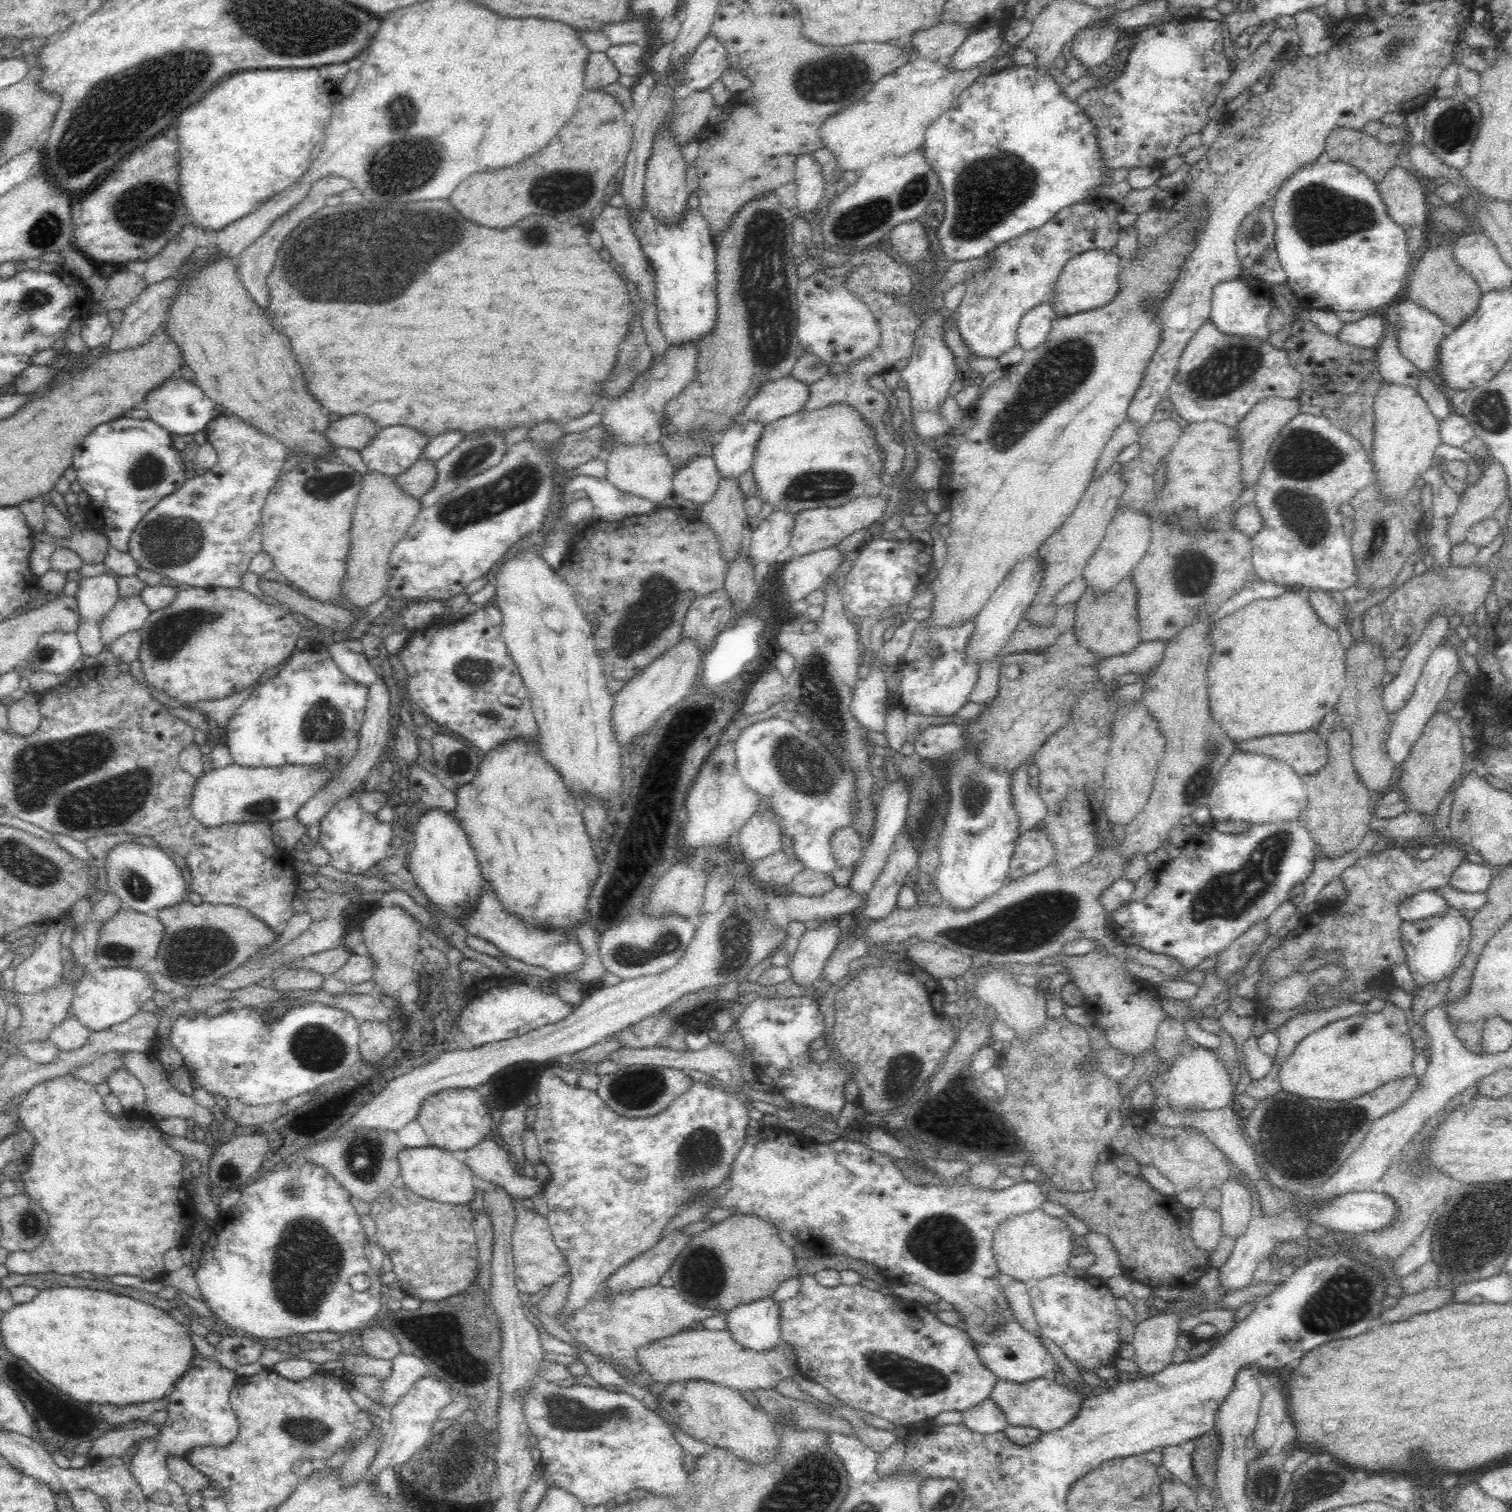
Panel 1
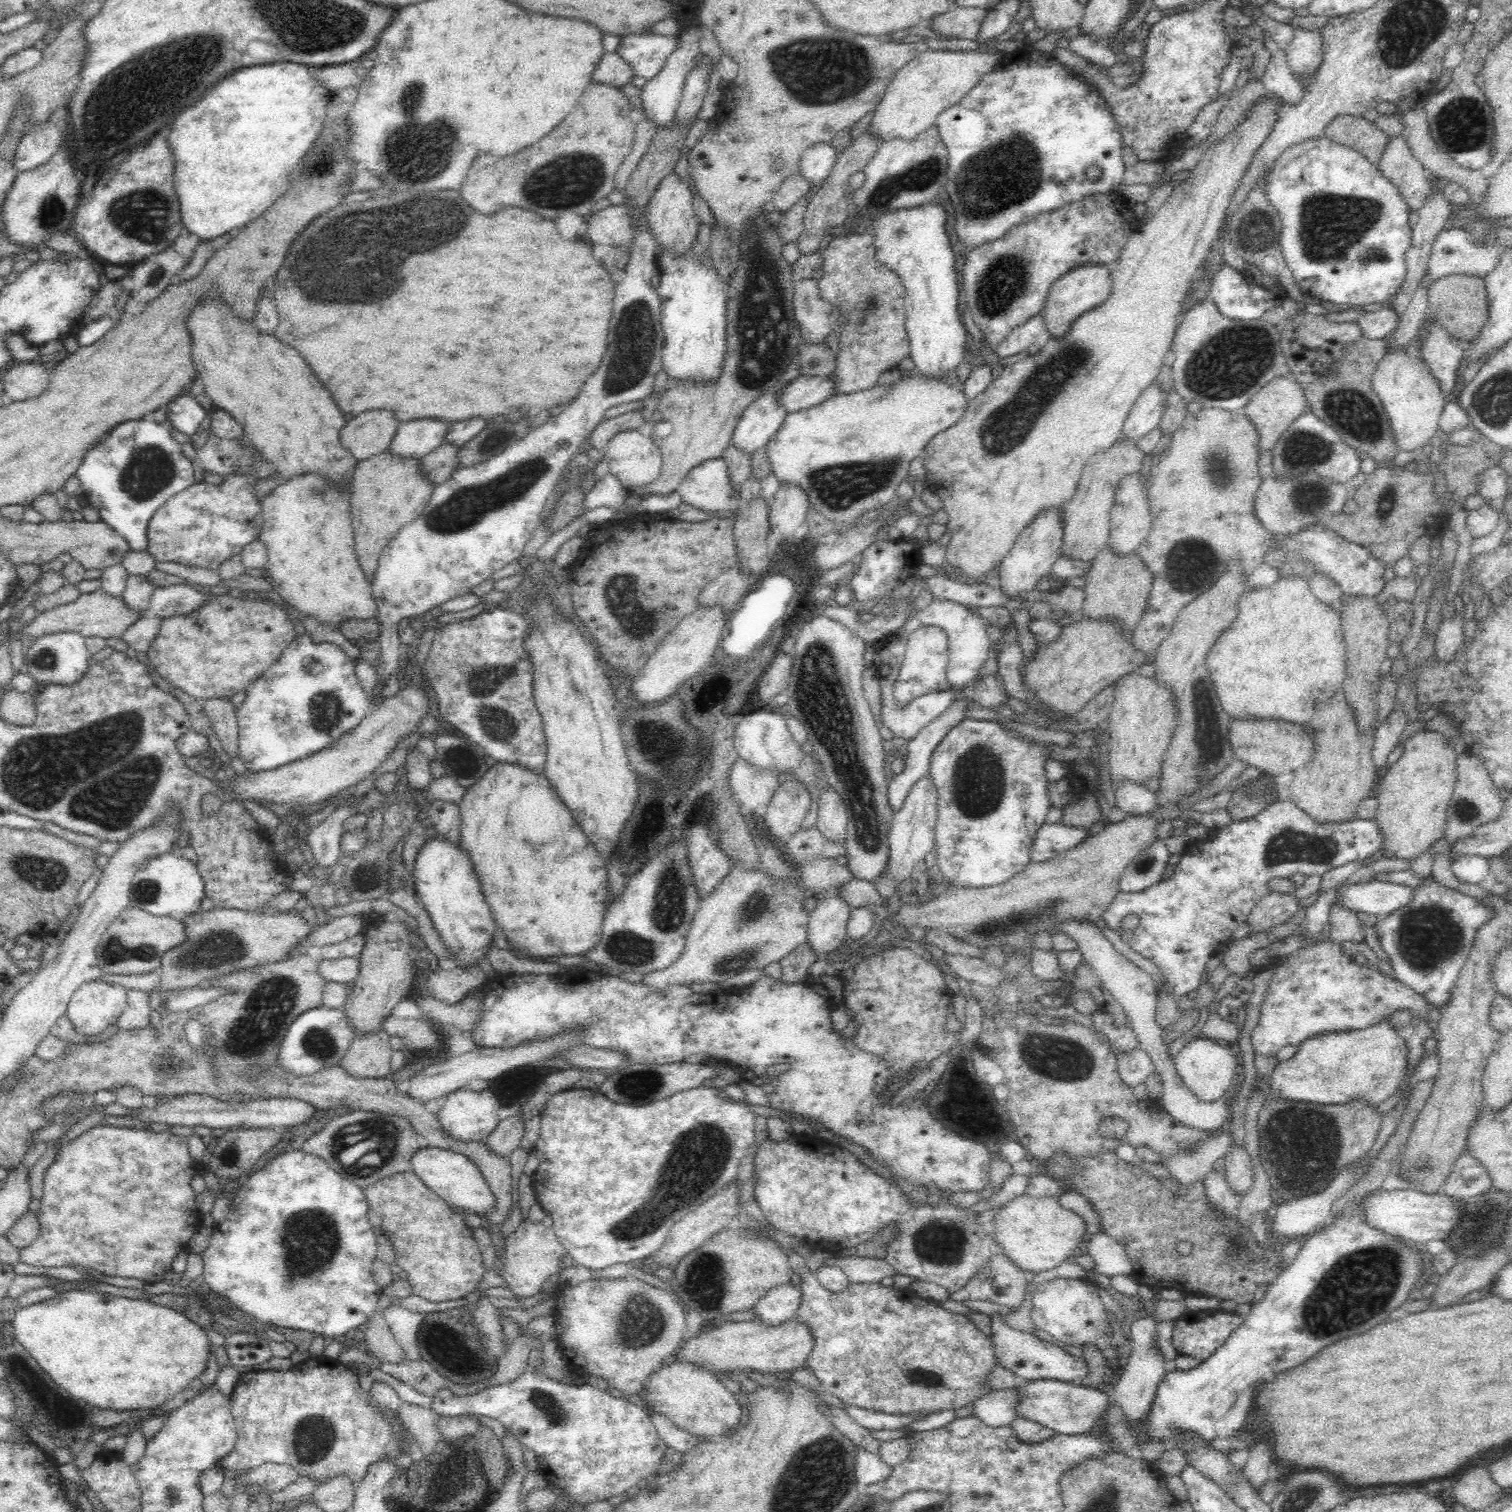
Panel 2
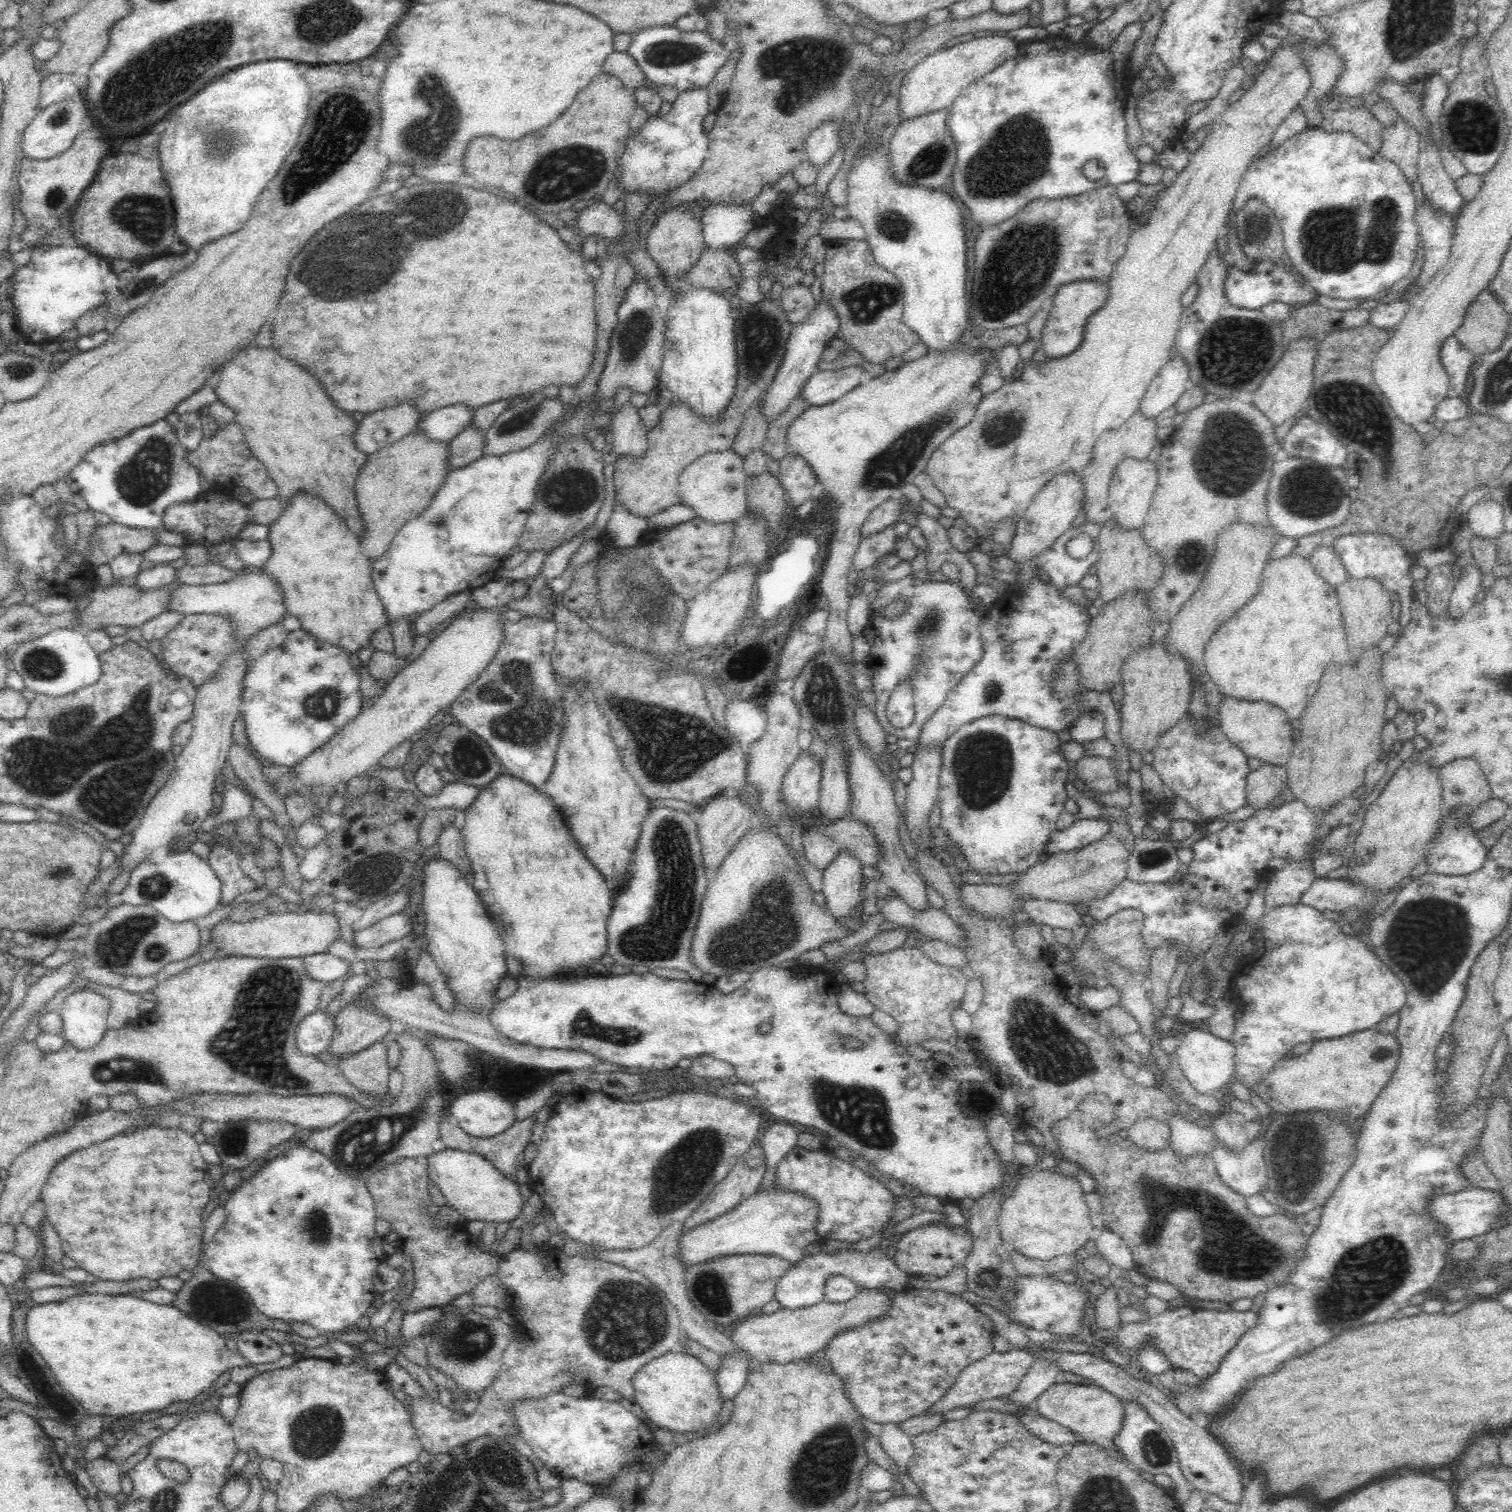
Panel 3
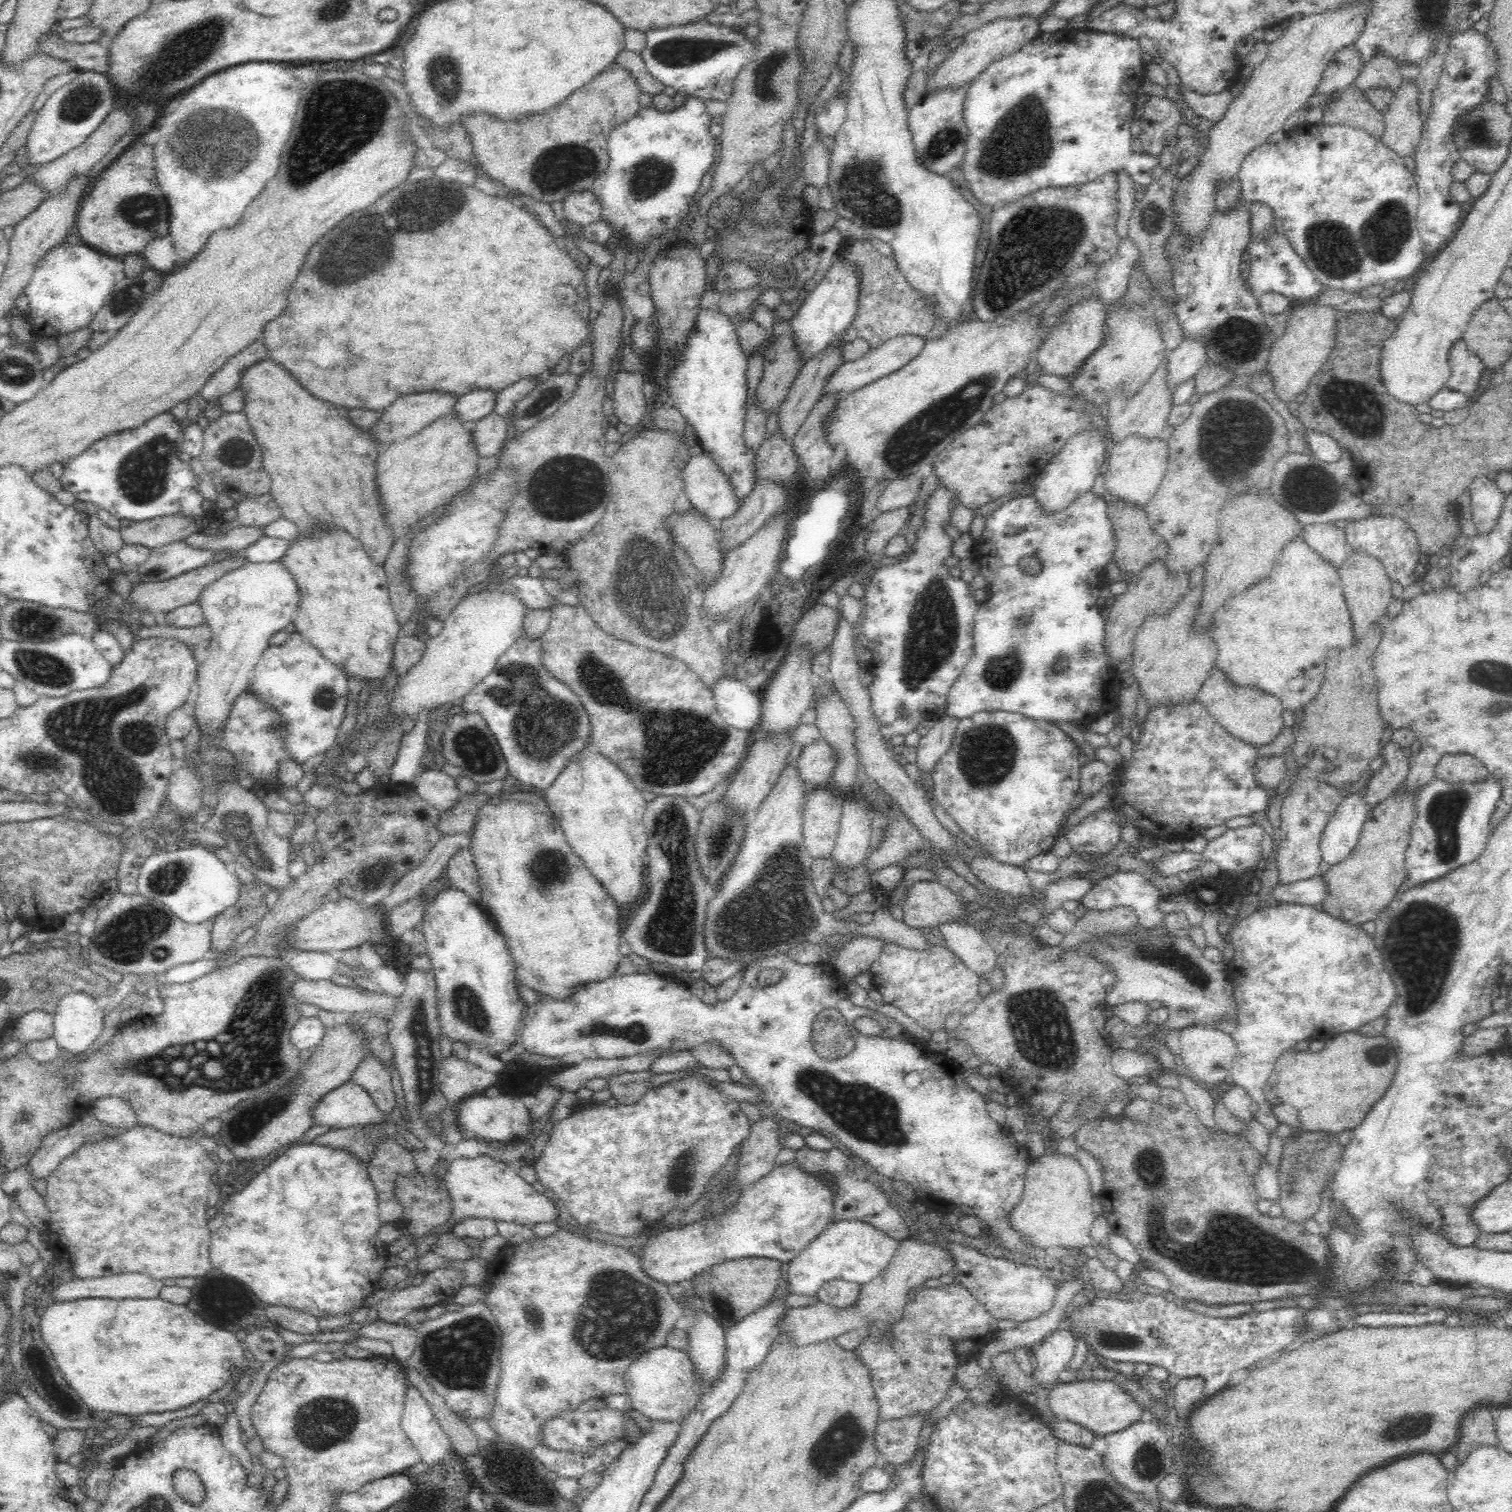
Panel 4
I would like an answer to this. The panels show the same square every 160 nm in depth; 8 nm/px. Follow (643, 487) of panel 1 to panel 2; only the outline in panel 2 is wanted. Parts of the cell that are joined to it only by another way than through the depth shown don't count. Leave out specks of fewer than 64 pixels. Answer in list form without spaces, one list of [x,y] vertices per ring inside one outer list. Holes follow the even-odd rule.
[[[636,430],[617,432],[603,451],[609,472],[630,489],[654,482],[662,468],[662,453],[650,436]]]

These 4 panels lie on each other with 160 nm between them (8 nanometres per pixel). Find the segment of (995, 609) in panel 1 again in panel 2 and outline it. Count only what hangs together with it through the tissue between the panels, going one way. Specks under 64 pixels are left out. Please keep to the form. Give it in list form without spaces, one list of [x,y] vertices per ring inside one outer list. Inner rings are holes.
[[[1046,508],[1018,536],[1016,543],[1001,559],[999,568],[999,590],[1009,599],[1014,599],[1020,592],[1035,590],[1040,579],[1045,578],[1056,558],[1058,558],[1064,538],[1061,508]]]

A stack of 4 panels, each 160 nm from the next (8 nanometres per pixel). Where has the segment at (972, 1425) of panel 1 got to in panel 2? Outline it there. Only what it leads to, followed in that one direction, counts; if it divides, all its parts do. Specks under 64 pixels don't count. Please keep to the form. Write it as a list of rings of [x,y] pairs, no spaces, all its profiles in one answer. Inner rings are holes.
[[[1018,1389],[990,1391],[973,1406],[973,1415],[981,1418],[986,1426],[1008,1426],[1016,1416],[1021,1393]]]

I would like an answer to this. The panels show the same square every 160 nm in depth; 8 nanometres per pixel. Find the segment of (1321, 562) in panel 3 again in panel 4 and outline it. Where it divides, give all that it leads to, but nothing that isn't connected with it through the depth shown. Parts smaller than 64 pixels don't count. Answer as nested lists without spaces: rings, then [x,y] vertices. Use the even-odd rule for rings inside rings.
[[[1316,522],[1302,528],[1308,546],[1336,568],[1340,568],[1350,554],[1346,543],[1346,532],[1338,529],[1332,522]]]

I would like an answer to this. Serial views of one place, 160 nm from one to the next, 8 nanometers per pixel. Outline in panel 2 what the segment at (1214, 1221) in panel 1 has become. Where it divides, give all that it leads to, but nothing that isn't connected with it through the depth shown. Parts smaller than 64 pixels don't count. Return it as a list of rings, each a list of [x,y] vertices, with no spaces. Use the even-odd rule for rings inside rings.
[[[1223,1169],[1206,1174],[1203,1185],[1205,1186],[1205,1195],[1211,1206],[1221,1210],[1224,1215],[1237,1215],[1236,1209],[1241,1201],[1241,1194],[1232,1190],[1227,1183]]]

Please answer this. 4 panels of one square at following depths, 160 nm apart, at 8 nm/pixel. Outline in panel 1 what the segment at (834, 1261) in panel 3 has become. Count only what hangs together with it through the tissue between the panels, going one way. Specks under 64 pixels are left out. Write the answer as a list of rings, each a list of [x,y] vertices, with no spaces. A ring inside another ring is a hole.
[[[770,1296],[725,1313],[734,1342],[756,1353],[775,1350],[781,1338],[779,1304]]]

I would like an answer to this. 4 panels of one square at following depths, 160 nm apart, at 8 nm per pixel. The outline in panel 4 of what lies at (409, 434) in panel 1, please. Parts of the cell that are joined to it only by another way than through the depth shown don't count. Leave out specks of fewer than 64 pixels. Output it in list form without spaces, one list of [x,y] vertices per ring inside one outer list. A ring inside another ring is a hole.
[[[478,389],[461,395],[453,410],[455,414],[465,420],[474,423],[484,415],[490,414],[496,408],[500,391]]]

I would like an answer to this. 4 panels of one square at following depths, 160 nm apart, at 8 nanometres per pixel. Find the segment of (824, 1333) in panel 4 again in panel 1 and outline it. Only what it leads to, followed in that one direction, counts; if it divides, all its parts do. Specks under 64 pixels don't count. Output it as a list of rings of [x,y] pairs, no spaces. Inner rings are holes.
[[[694,1326],[640,1348],[638,1363],[645,1372],[650,1374],[654,1382],[662,1384],[684,1382],[684,1380],[704,1380],[737,1391],[756,1388],[775,1389],[776,1382],[788,1377],[798,1377],[799,1370],[794,1346],[786,1344],[781,1338],[776,1346],[775,1350],[756,1353],[734,1342],[732,1333],[727,1328],[708,1330]]]

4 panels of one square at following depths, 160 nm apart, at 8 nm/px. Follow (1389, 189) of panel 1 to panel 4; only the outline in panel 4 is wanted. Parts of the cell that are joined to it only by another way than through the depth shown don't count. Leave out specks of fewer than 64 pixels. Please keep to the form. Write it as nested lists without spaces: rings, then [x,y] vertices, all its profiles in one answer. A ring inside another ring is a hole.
[[[1403,79],[1390,106],[1383,112],[1385,131],[1380,139],[1402,158],[1414,157],[1416,146],[1420,144],[1423,120],[1417,103],[1418,93],[1416,81],[1411,83]]]

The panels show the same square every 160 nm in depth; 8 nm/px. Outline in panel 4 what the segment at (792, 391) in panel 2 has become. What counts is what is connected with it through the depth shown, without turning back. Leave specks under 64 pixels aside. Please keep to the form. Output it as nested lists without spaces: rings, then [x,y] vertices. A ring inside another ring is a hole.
[[[912,335],[898,336],[887,340],[878,348],[870,349],[864,356],[858,360],[843,362],[824,384],[824,395],[848,394],[867,386],[881,376],[890,374],[892,371],[902,368],[908,364],[924,346],[926,340],[924,337]]]

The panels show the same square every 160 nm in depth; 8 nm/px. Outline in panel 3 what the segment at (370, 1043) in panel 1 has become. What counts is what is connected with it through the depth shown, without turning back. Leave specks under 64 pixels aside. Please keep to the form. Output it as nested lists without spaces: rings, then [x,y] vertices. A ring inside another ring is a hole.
[[[380,1041],[375,1042],[367,1049],[360,1050],[359,1053],[346,1055],[345,1057],[334,1057],[332,1064],[340,1069],[342,1076],[362,1093],[378,1099],[383,1104],[385,1094],[388,1093],[388,1077],[390,1066],[386,1059],[387,1048]]]

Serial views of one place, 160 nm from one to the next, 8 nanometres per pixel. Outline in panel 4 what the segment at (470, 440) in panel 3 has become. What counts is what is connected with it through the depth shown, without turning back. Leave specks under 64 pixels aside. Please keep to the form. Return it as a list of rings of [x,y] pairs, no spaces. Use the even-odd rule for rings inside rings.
[[[495,412],[484,415],[473,423],[473,441],[479,458],[488,458],[500,451],[505,444],[508,428],[506,416]]]

